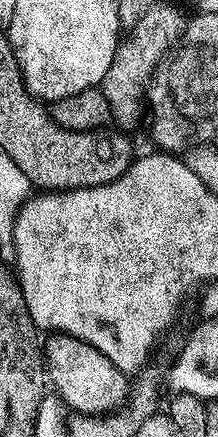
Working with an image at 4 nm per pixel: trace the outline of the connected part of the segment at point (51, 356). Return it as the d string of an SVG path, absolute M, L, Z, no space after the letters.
M63 333L61 336L47 338L50 339L44 342L44 363L48 382L52 387L53 393L61 398L67 407L71 406L71 411L79 414L105 416L119 409L125 403L128 397L127 375L123 374L120 368L116 368L116 364L112 364L112 360L108 360L108 356L104 356L104 352L98 352L96 348L92 348L92 344L88 344L79 338L74 338L71 334Z

